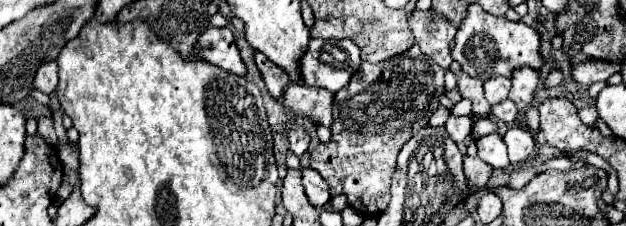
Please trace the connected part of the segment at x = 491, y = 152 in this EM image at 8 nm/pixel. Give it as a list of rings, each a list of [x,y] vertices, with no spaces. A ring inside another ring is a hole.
[[[497,132],[481,138],[481,140],[477,142],[477,148],[479,148],[477,156],[479,156],[483,162],[491,164],[493,168],[505,168],[505,166],[511,164],[509,158],[507,158],[505,142],[503,142],[503,138],[501,138]]]

